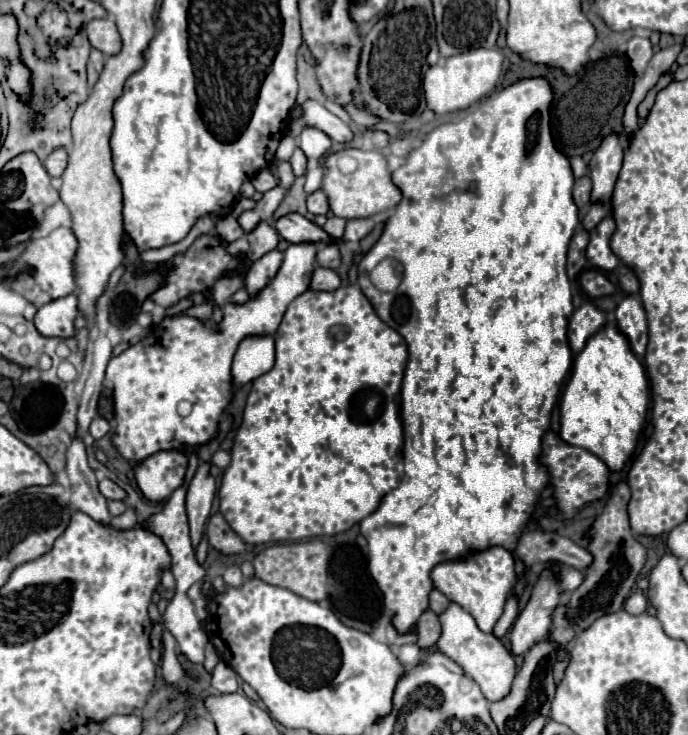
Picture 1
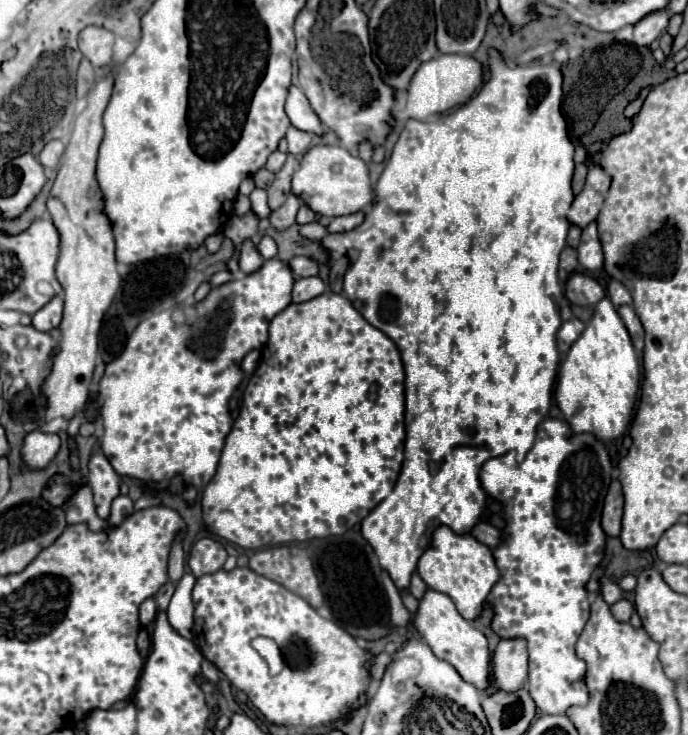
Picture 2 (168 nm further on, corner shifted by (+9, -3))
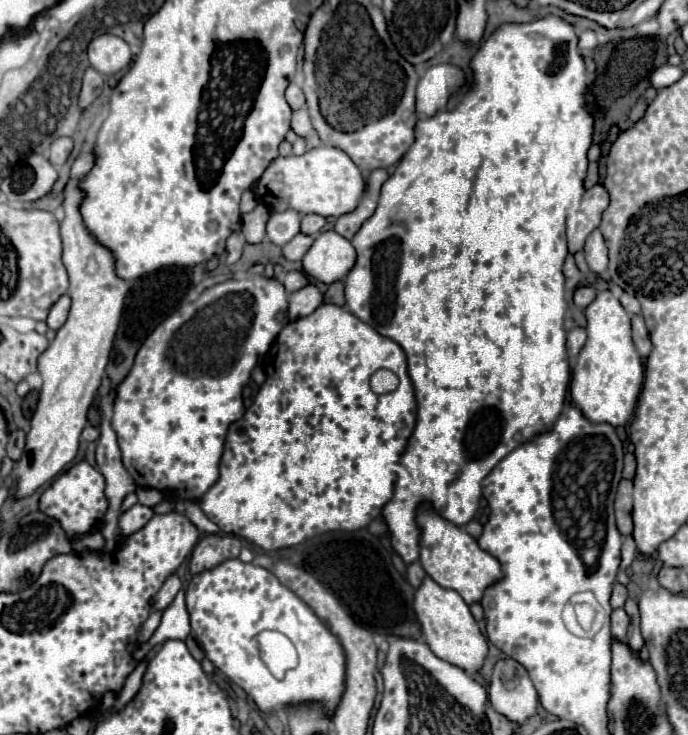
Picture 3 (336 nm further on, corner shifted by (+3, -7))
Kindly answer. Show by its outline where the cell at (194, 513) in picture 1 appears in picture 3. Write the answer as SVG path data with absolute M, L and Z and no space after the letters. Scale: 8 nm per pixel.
M171 574L171 576L165 580L165 584L161 586L161 590L157 592L157 596L155 596L155 608L165 610L165 608L173 602L173 598L175 598L175 594L177 594L179 590L181 590L181 580L179 580L177 574Z

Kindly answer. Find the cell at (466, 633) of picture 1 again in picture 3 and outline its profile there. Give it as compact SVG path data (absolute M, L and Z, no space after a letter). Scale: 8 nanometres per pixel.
M425 576L425 582L415 592L413 610L417 614L417 620L421 622L421 632L425 636L425 642L435 652L435 656L463 668L467 674L477 674L481 670L489 652L489 644L487 638L481 634L477 622L473 620L469 606L455 590L441 588L429 576Z

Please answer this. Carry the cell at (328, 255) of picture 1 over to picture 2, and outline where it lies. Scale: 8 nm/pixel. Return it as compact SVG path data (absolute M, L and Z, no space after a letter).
M295 256L289 260L289 268L295 276L303 278L303 276L315 276L319 272L317 264L311 260L311 258L305 258L305 256Z

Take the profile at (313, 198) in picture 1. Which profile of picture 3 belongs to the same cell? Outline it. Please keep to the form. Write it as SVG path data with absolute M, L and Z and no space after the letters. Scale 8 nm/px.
M305 214L301 220L301 232L303 234L319 234L321 228L325 226L325 218L317 216L317 214Z

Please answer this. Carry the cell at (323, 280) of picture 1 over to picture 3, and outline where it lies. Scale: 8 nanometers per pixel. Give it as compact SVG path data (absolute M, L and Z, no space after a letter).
M309 284L289 296L289 318L297 320L309 316L321 304L323 304L321 290L315 284Z

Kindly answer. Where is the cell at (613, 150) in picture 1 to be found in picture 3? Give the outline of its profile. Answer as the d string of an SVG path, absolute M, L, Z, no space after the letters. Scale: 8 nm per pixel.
M595 184L593 188L585 190L579 212L567 218L567 242L571 254L583 248L585 238L599 226L601 214L605 212L607 206L609 206L609 194L603 188L603 184Z

